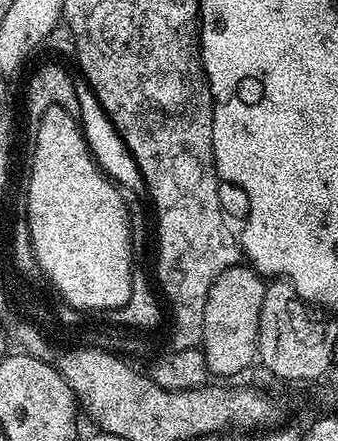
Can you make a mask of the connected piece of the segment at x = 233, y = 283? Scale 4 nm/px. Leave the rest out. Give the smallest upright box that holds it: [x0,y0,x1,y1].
[202,265,265,376]

